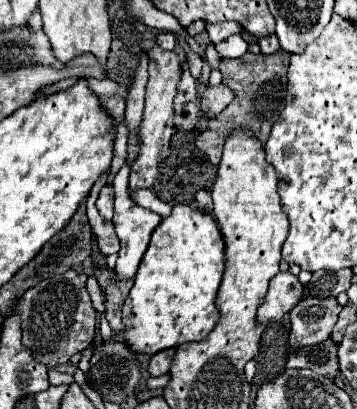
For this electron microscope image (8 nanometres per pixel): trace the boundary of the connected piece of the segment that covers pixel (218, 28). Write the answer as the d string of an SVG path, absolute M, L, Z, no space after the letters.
M207 22L205 30L209 34L209 40L213 44L217 44L217 42L223 42L225 38L229 38L233 34L241 34L243 28L239 28L239 24L235 24L235 22L215 22L215 24Z

